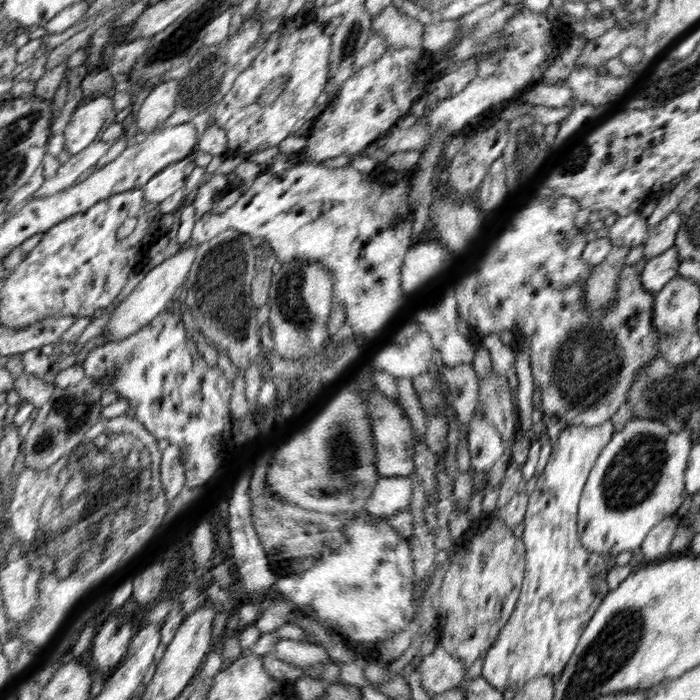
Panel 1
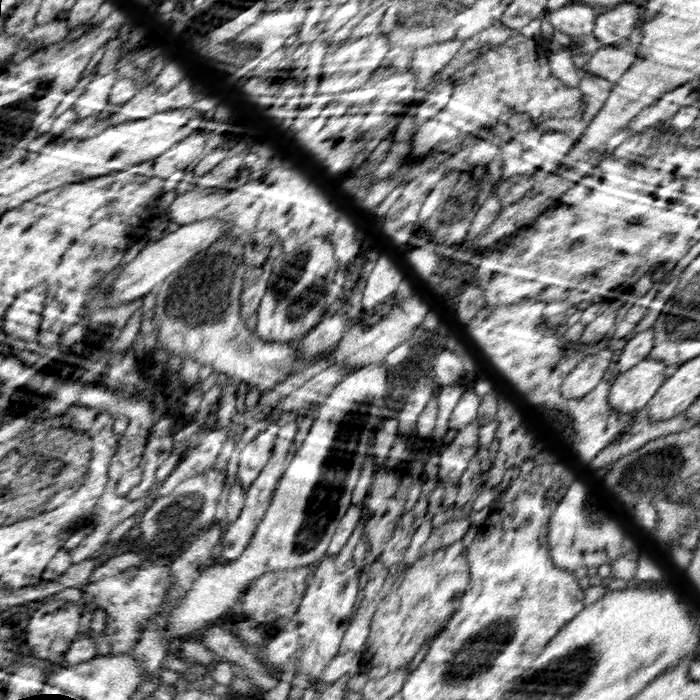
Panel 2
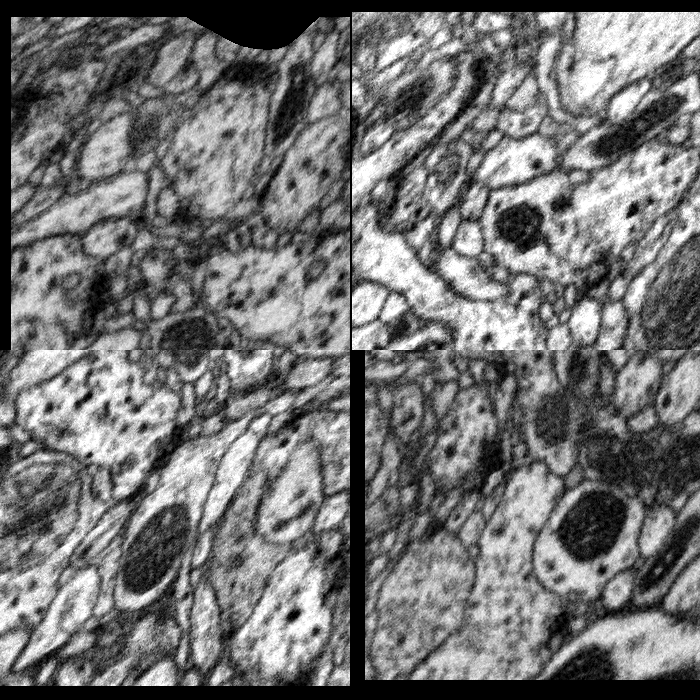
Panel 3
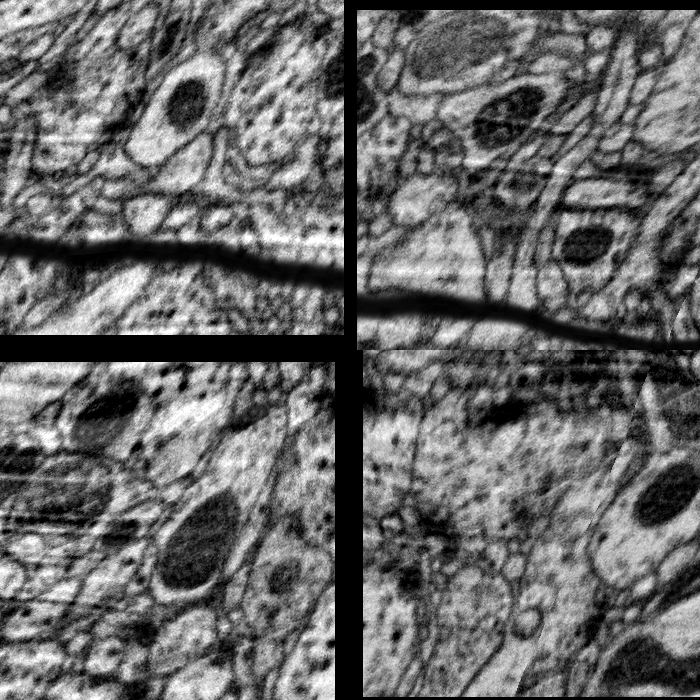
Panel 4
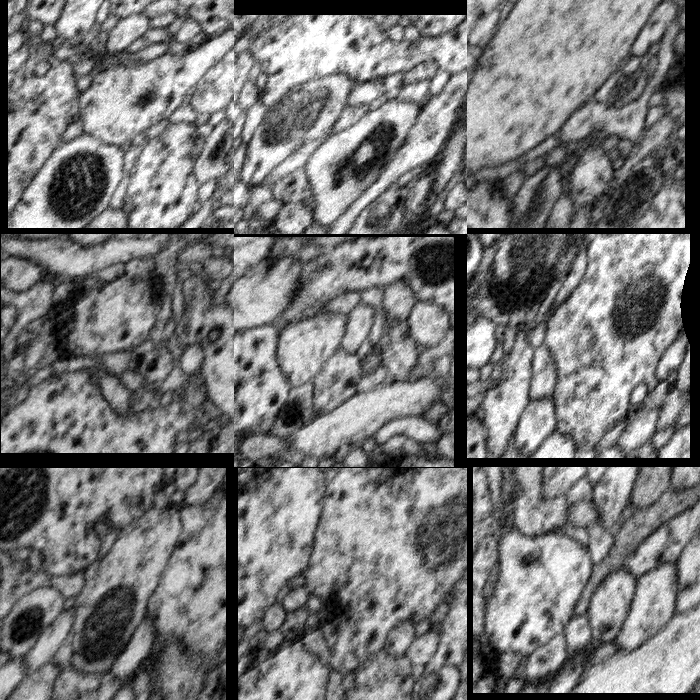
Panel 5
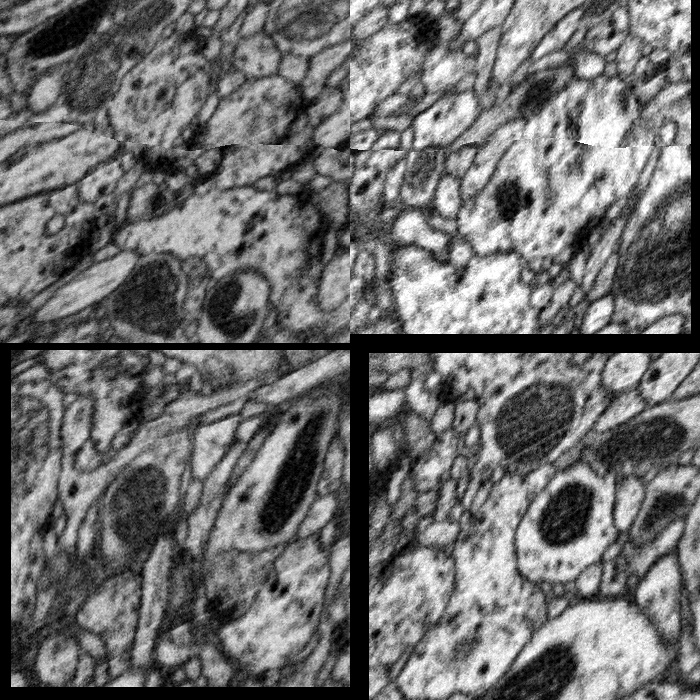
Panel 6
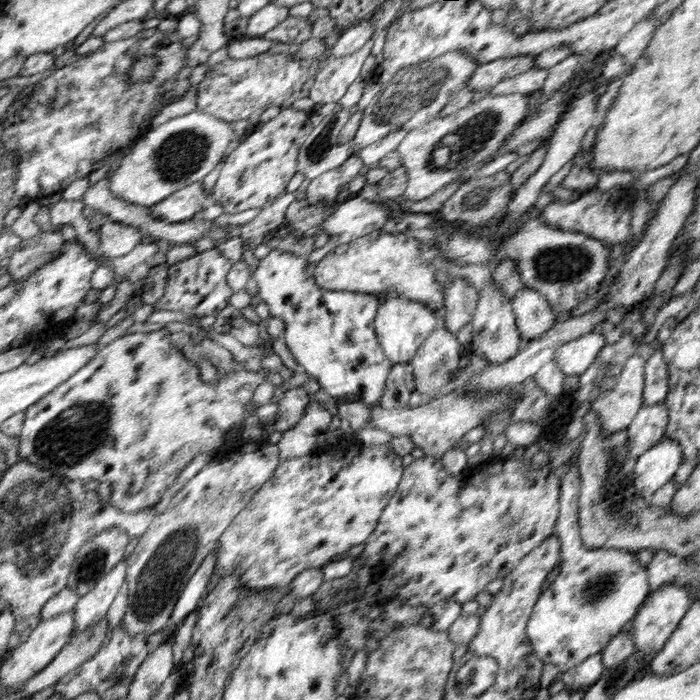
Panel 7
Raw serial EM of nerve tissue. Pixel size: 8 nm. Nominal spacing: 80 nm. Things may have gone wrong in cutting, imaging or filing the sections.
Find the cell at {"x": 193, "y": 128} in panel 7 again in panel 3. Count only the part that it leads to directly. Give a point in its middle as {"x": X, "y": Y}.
{"x": 108, "y": 153}

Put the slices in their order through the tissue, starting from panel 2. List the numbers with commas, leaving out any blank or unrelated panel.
2, 6, 1, 3, 4, 7, 5

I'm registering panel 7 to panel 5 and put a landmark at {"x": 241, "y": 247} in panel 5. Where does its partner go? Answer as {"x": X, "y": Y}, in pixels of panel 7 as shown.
{"x": 339, "y": 220}

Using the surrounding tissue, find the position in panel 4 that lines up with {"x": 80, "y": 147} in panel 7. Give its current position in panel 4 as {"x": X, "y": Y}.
{"x": 86, "y": 122}

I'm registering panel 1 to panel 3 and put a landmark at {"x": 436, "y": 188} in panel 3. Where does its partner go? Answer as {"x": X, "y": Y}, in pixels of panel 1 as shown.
{"x": 513, "y": 154}

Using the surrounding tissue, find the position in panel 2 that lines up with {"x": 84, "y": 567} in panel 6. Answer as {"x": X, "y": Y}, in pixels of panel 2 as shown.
{"x": 101, "y": 559}

